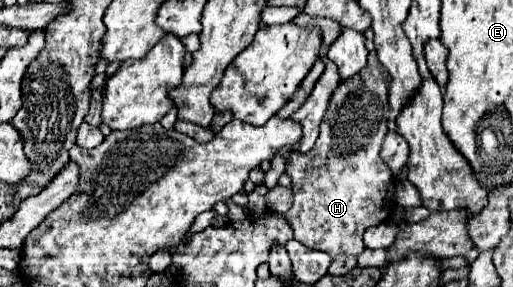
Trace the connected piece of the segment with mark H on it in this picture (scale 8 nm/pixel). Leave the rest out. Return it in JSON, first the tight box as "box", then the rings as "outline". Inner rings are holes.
{"box":[286,52,396,256],"outline":[[[370,52],[366,68],[346,82],[340,82],[340,86],[334,90],[314,148],[308,154],[290,154],[286,160],[286,174],[290,176],[294,190],[294,204],[286,212],[286,220],[294,228],[294,238],[312,250],[322,250],[330,256],[358,256],[364,250],[364,230],[386,222],[396,206],[394,176],[380,158],[382,140],[388,132],[388,84],[390,74],[386,74],[386,68],[378,62],[376,52]]]}

